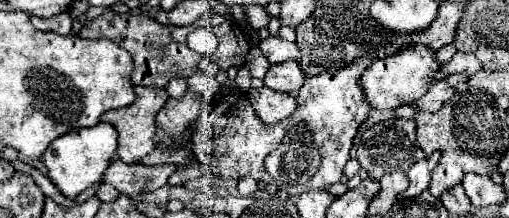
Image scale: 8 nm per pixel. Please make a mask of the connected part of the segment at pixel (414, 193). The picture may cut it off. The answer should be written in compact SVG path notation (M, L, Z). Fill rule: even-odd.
M427 158L419 160L417 164L413 164L411 170L407 172L407 176L409 176L409 182L411 182L411 184L409 184L407 190L400 194L399 199L401 202L403 202L403 198L417 198L423 190L429 188L429 176L431 176L431 172L429 172L429 162L427 162Z

